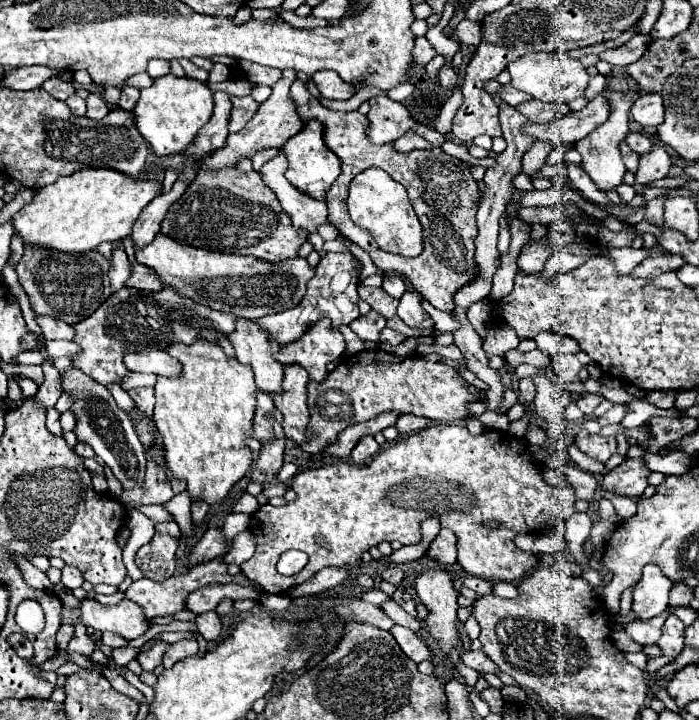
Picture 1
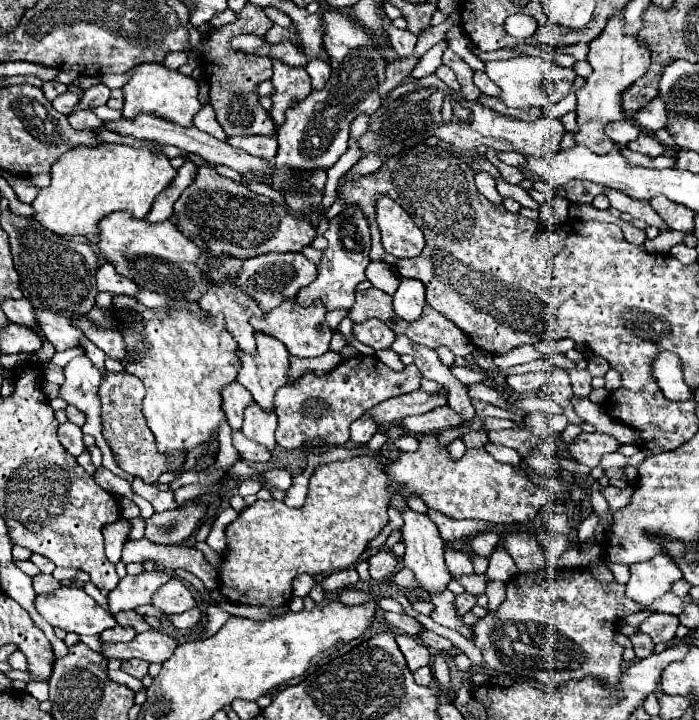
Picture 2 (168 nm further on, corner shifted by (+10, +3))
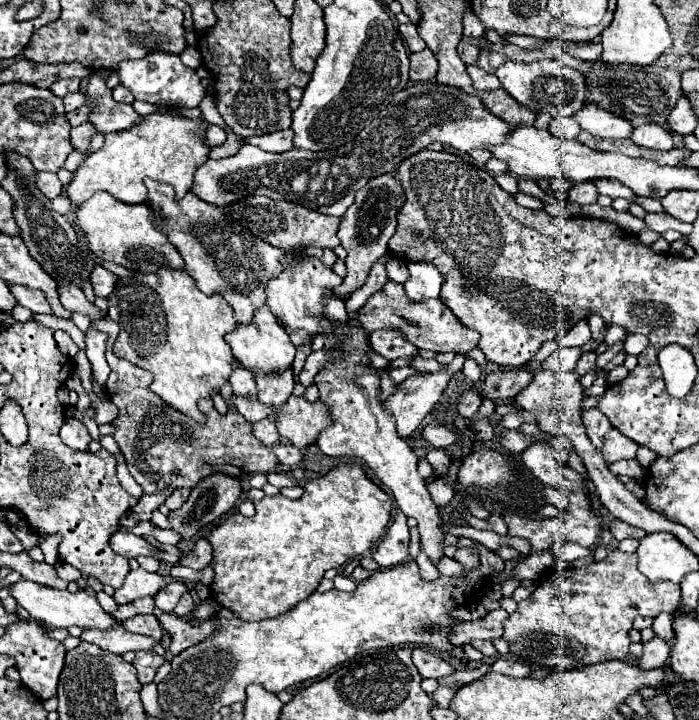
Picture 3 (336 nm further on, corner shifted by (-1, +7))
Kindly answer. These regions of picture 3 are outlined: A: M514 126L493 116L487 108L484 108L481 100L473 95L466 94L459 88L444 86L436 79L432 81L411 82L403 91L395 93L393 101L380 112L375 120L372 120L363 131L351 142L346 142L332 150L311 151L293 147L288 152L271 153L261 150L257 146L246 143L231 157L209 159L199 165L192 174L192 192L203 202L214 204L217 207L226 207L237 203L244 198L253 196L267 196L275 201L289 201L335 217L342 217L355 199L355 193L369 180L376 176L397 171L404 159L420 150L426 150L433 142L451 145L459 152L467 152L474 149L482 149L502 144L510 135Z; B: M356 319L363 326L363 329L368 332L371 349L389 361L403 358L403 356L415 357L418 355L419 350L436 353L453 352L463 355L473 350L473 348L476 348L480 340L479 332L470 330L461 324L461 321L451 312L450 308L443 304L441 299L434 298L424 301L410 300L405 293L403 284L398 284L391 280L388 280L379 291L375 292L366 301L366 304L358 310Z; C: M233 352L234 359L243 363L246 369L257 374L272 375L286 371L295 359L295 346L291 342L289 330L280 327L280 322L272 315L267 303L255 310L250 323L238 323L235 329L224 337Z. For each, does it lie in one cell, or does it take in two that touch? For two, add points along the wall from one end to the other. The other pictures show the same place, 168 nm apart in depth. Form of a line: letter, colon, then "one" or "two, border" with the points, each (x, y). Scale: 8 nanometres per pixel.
A: one
B: two, border (368, 333), (376, 329), (396, 329), (418, 350)
C: one

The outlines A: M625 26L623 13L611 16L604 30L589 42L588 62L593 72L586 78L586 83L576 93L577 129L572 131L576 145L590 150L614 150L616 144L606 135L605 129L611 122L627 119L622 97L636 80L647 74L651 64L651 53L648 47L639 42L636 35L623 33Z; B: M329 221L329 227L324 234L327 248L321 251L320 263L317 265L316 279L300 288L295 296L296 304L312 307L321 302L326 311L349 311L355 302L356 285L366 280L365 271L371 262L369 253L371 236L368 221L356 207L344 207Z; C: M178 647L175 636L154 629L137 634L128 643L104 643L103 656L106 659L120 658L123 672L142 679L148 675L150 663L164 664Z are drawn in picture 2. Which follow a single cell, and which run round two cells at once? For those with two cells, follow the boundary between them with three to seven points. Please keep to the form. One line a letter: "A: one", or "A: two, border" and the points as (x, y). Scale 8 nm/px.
A: one
B: one
C: two, border (123, 661), (135, 657), (144, 659), (149, 663)

